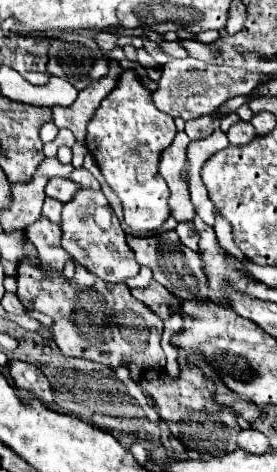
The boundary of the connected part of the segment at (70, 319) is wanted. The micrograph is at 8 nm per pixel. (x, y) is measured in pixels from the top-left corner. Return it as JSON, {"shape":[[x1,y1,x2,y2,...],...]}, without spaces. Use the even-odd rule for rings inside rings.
{"shape":[[39,218,35,224,31,224,25,230,27,238,35,244,39,250,41,266,35,268,29,262,21,262,17,270,17,296,25,308,33,308,37,312,49,314,53,318,53,342,65,356,85,358,99,364,105,364,107,368,115,370,119,366,137,364,141,370,165,368,165,354,161,348,161,330,163,320,155,316,143,302,135,300,125,284,109,286,103,280,95,278,87,268,77,266,77,278,63,280,59,276,49,278,53,272,61,272,65,262,71,260,71,256,61,248,61,226,49,222,47,218],[97,292,101,302,95,306,81,306,79,298,81,294],[97,326,103,330,103,334,83,334,81,330]]}

